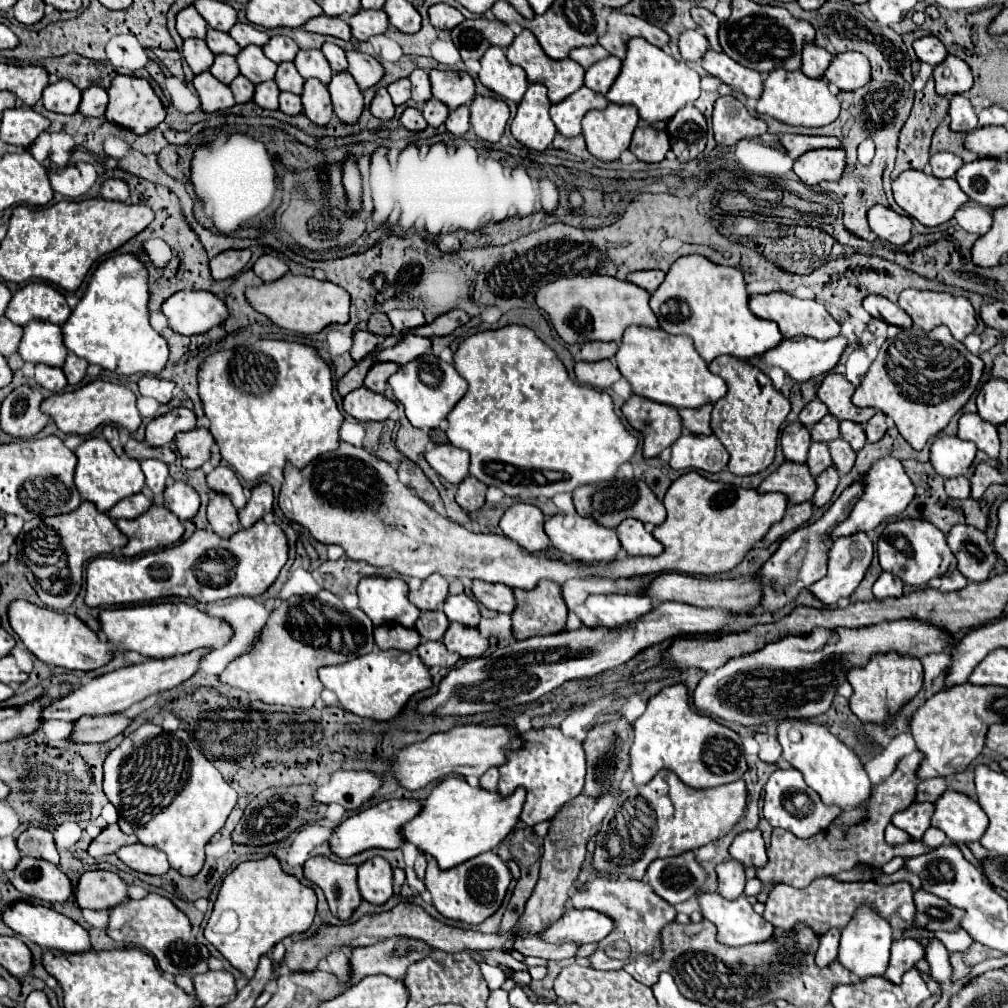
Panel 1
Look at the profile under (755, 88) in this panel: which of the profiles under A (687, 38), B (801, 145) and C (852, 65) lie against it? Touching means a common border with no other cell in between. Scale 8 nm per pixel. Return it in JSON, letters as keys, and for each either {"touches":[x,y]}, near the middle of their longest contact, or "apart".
{"A":{"touches":[703,54]},"B":"apart","C":"apart"}

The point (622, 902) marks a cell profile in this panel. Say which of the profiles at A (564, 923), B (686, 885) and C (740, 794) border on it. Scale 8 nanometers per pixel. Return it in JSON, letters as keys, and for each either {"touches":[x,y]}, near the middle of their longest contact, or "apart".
{"A":{"touches":[604,914]},"B":{"touches":[657,893]},"C":{"touches":[621,874]}}

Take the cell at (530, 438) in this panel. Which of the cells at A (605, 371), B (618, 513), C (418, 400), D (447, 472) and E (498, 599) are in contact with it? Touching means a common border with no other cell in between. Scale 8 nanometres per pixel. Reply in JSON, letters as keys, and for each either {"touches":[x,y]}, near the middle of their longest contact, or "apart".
{"A":{"touches":[589,386]},"B":{"touches":[594,484]},"C":{"touches":[463,394]},"D":{"touches":[464,450]},"E":"apart"}

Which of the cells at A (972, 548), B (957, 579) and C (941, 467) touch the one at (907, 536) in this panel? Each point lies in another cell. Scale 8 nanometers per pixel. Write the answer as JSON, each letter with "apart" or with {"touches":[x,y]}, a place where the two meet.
{"A":{"touches":[952,552]},"B":{"touches":[941,575]},"C":"apart"}

